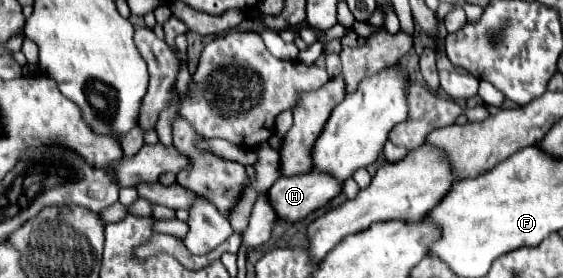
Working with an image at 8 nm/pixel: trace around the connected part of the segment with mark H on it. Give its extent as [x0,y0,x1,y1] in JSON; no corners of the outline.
[269,170,343,220]

